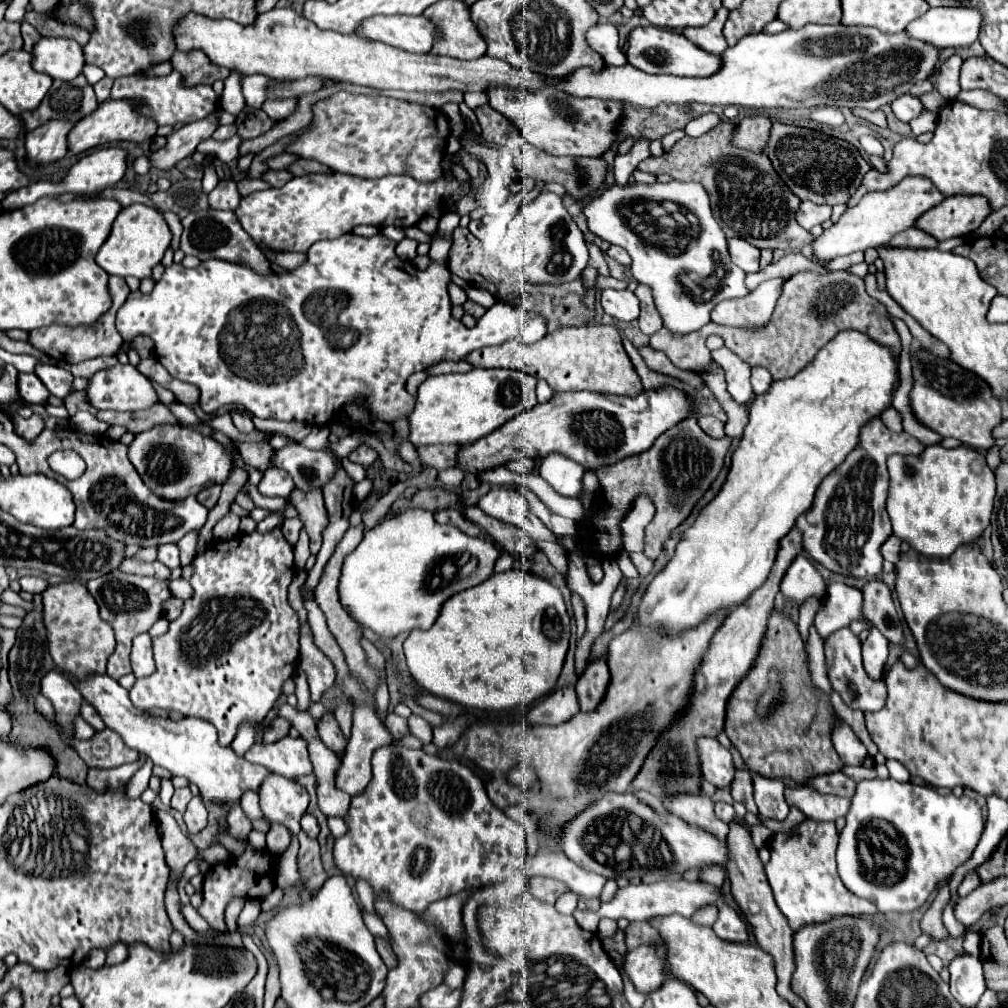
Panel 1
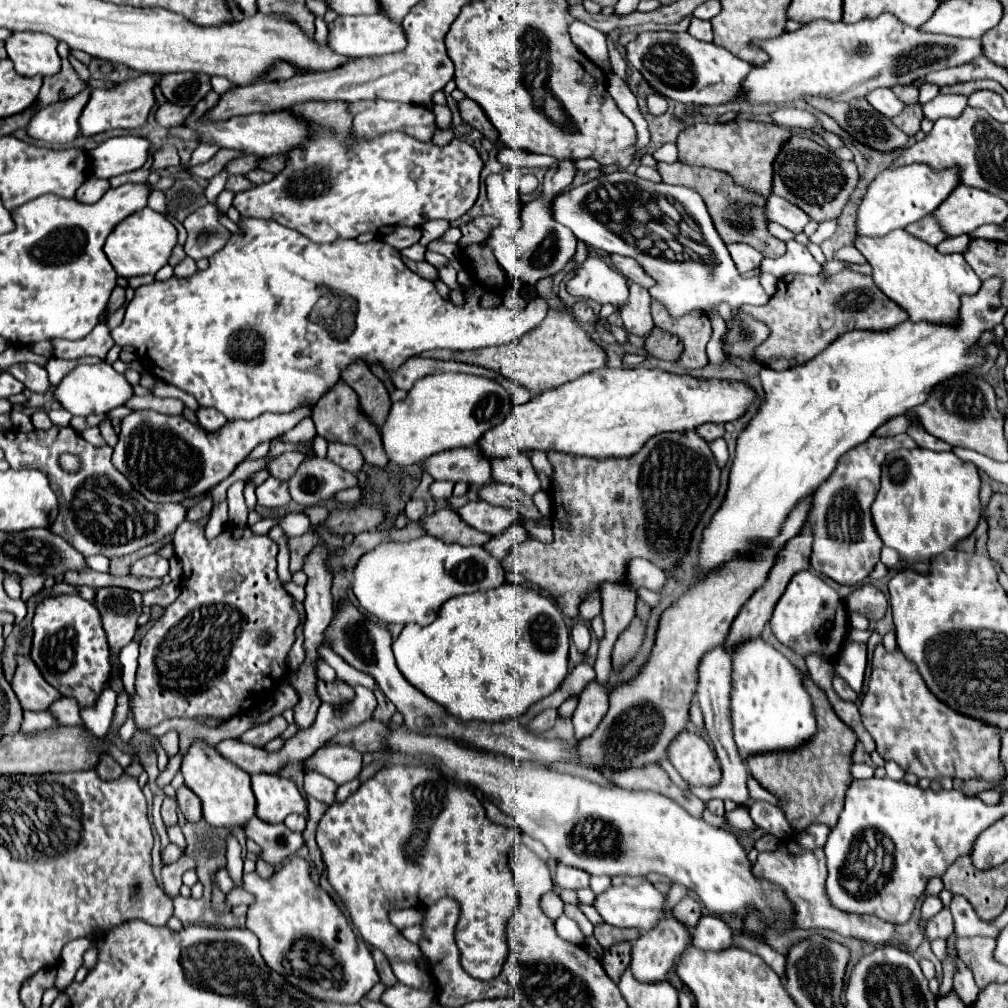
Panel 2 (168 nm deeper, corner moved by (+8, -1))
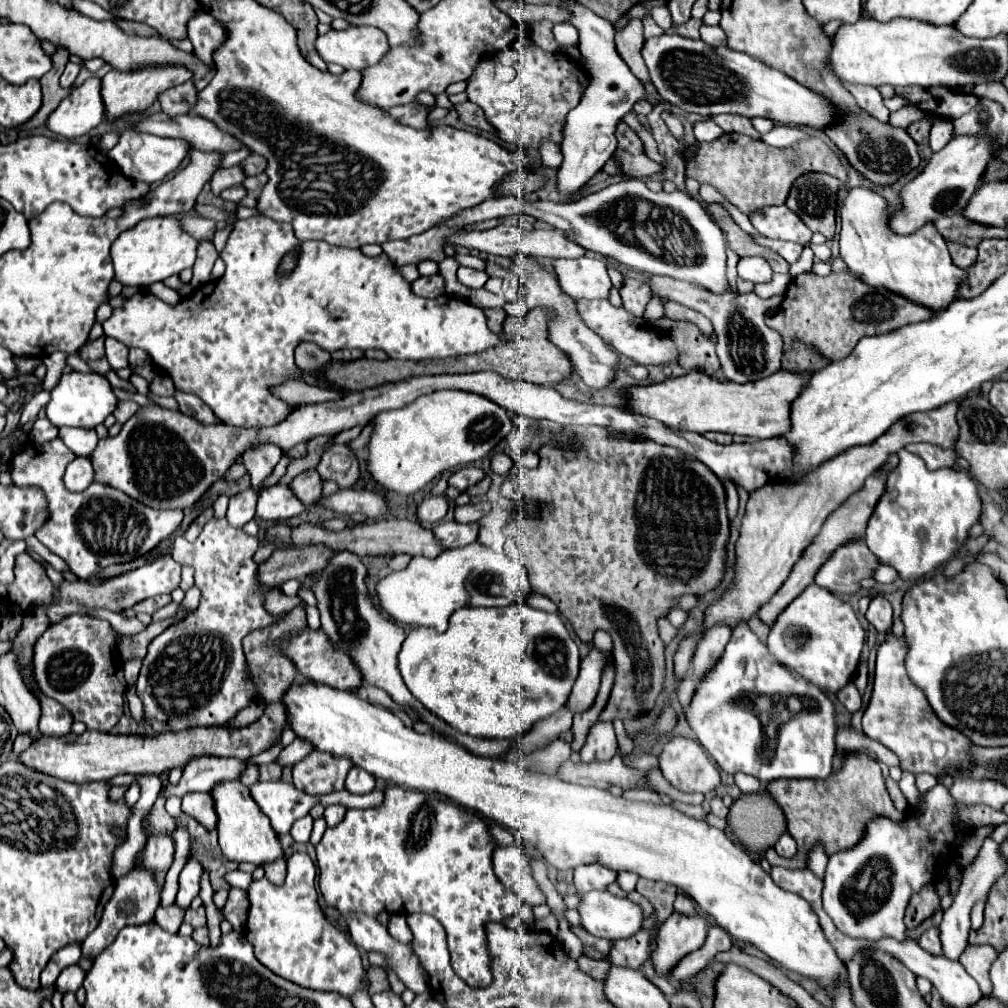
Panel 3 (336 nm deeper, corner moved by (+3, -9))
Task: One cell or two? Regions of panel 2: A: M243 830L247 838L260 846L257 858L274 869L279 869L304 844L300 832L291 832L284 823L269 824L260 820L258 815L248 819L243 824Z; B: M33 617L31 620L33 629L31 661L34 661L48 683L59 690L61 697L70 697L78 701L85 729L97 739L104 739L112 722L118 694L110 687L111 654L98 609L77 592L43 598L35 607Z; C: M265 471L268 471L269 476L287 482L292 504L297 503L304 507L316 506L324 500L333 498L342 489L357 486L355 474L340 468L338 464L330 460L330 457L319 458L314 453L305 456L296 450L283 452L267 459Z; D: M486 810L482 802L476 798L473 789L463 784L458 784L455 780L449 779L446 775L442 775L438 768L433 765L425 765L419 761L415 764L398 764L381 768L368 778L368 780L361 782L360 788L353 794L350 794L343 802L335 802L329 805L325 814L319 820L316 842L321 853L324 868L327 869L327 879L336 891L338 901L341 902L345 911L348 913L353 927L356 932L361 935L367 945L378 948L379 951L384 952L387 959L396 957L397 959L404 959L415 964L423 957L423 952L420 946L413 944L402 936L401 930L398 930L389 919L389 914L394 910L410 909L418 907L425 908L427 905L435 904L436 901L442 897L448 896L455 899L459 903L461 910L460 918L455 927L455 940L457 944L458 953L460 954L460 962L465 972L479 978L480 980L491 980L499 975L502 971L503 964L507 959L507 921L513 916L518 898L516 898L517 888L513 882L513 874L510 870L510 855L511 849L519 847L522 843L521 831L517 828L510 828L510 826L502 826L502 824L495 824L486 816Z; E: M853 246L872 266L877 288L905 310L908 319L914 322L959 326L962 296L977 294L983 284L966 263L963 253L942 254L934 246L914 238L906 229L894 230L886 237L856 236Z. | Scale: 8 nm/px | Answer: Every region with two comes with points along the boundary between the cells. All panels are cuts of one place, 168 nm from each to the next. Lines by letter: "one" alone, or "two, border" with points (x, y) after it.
A: one
B: two, border (109, 682), (103, 687), (93, 703), (81, 708)
C: two, border (305, 456), (296, 469), (287, 481)
D: one
E: one

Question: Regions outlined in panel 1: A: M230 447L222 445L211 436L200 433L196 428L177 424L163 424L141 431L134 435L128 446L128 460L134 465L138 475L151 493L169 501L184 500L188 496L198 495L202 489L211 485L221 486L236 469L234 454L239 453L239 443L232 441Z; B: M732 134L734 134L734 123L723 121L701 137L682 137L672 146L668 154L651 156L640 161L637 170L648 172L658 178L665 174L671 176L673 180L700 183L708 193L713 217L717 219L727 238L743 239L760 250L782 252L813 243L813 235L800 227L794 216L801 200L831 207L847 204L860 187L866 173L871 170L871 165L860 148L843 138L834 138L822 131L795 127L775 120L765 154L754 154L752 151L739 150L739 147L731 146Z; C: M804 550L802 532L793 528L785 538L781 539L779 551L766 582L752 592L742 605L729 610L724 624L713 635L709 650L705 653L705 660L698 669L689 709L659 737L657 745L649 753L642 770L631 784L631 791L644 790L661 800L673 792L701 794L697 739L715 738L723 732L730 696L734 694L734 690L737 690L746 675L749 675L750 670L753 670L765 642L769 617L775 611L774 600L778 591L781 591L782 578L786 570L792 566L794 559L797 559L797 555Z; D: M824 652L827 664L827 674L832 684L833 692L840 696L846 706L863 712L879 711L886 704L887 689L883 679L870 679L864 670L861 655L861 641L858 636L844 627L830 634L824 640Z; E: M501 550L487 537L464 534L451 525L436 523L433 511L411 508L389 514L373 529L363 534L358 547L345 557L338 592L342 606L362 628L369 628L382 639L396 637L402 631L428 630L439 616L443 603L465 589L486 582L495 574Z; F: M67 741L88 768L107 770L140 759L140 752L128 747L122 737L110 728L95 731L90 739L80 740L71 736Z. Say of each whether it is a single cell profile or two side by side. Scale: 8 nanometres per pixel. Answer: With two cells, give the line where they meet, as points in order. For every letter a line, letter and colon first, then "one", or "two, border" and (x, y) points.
A: one
B: two, border (765, 153), (781, 180), (801, 199)
C: one
D: one
E: one
F: one

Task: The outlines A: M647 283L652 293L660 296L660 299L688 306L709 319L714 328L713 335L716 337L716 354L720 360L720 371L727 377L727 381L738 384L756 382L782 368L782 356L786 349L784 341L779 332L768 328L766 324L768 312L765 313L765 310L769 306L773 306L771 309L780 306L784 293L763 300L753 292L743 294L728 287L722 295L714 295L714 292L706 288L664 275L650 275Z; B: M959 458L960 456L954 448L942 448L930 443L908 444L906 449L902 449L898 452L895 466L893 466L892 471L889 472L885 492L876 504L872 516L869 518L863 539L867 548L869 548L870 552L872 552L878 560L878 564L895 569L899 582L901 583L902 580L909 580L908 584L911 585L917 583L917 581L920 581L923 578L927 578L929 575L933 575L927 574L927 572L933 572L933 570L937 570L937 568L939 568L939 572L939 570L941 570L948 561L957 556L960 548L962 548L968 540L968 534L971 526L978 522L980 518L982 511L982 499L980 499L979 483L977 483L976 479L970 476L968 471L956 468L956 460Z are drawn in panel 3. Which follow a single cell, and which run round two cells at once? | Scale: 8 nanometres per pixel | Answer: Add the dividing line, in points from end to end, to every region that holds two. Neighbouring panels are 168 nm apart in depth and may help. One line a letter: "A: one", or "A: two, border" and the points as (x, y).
A: one
B: two, border (905, 449), (918, 455), (928, 468), (936, 469), (943, 466), (953, 466), (955, 468)

